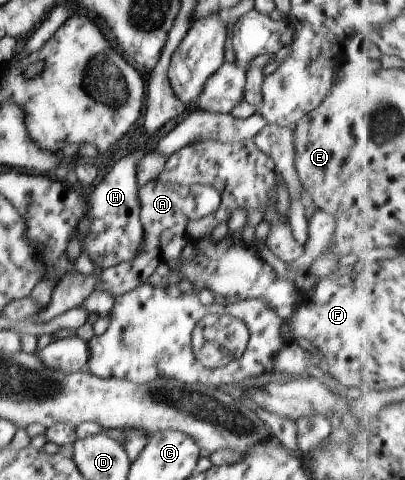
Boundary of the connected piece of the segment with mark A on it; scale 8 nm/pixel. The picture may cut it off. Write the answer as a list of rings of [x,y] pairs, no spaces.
[[[159,179],[149,181],[138,189],[140,200],[140,221],[144,229],[144,243],[136,257],[112,267],[103,269],[97,279],[95,289],[106,291],[114,298],[134,291],[136,287],[148,282],[148,277],[156,271],[160,263],[168,263],[170,259],[181,259],[181,254],[188,243],[192,243],[186,231],[189,221],[213,214],[221,202],[221,195],[207,185],[182,186],[162,183]]]

